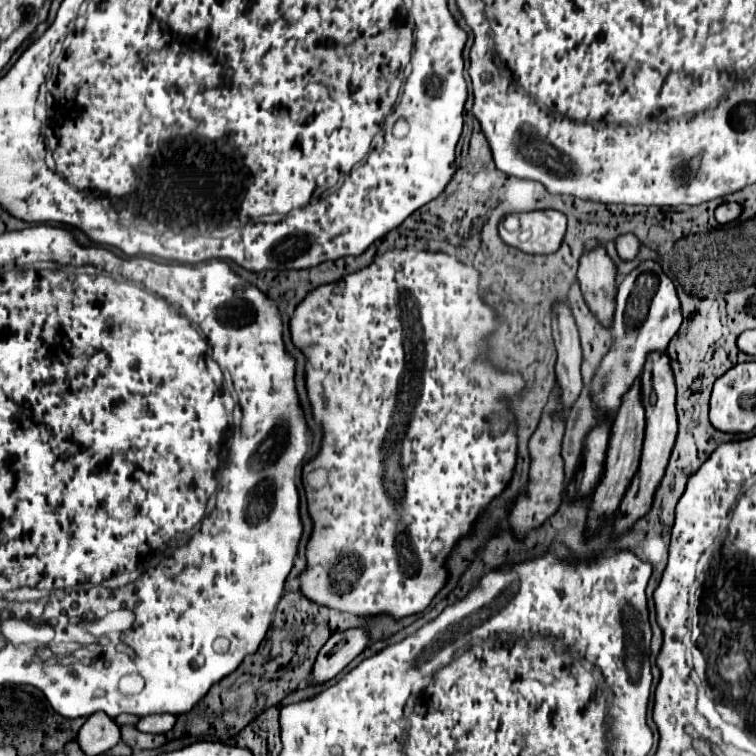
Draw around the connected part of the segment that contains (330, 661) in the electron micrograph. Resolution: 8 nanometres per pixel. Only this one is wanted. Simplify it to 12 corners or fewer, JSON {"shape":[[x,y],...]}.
{"shape":[[363,627],[335,633],[319,651],[313,681],[333,679],[369,645]]}

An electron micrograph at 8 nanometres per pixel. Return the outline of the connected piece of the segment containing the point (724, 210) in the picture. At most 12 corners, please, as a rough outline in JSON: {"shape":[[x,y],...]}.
{"shape":[[721,203],[715,209],[719,223],[729,223],[741,213],[739,203]]}

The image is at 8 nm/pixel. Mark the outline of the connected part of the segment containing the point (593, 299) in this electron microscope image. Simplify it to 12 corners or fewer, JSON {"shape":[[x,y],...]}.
{"shape":[[603,247],[581,257],[577,279],[607,325],[615,311],[615,265]]}

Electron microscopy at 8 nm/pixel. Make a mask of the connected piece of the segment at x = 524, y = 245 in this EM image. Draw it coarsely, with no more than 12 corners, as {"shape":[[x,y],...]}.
{"shape":[[559,211],[517,213],[527,241],[499,225],[501,239],[523,253],[555,253],[567,217]]}

